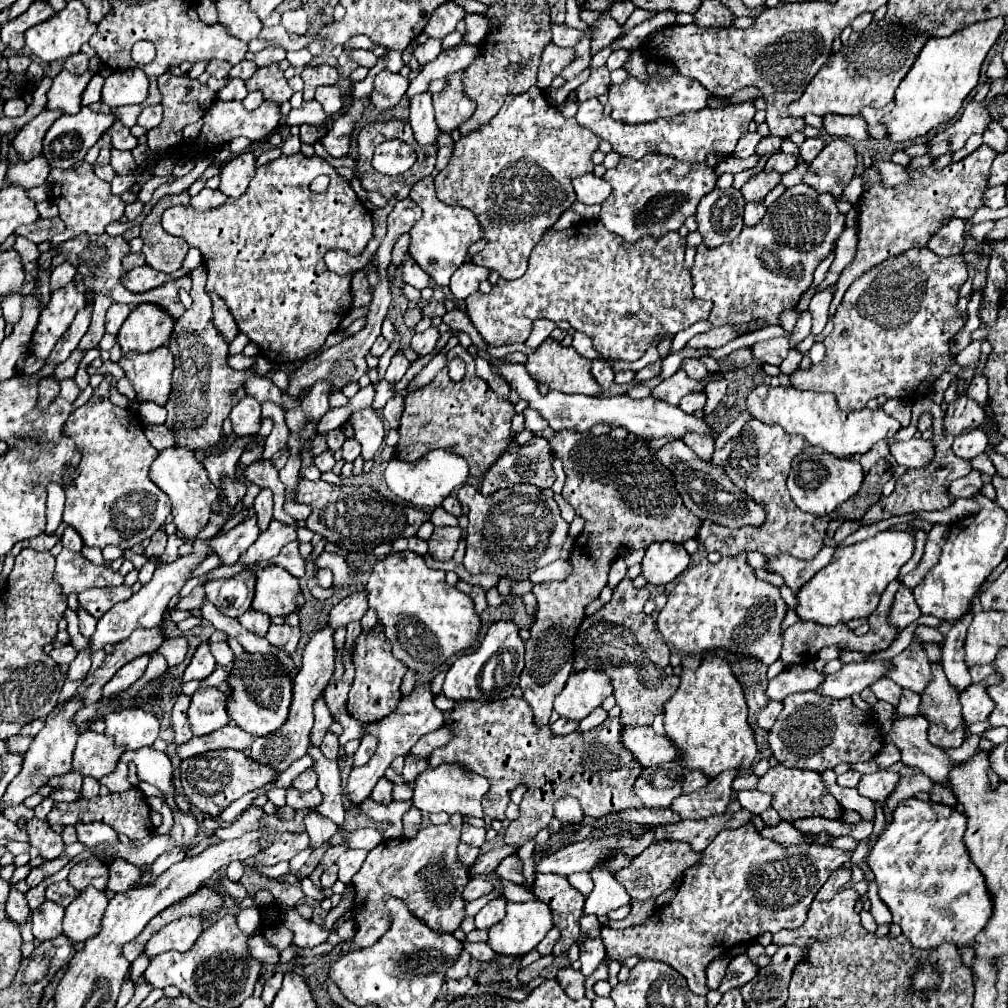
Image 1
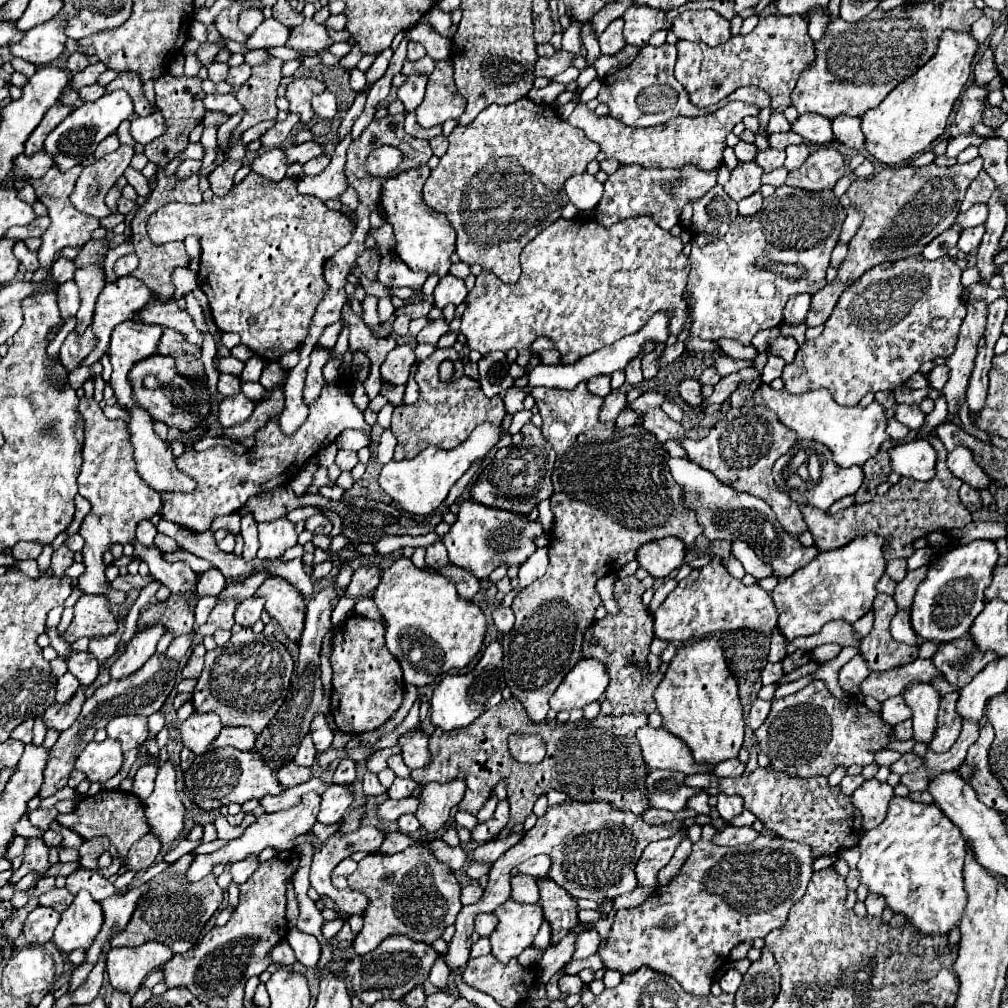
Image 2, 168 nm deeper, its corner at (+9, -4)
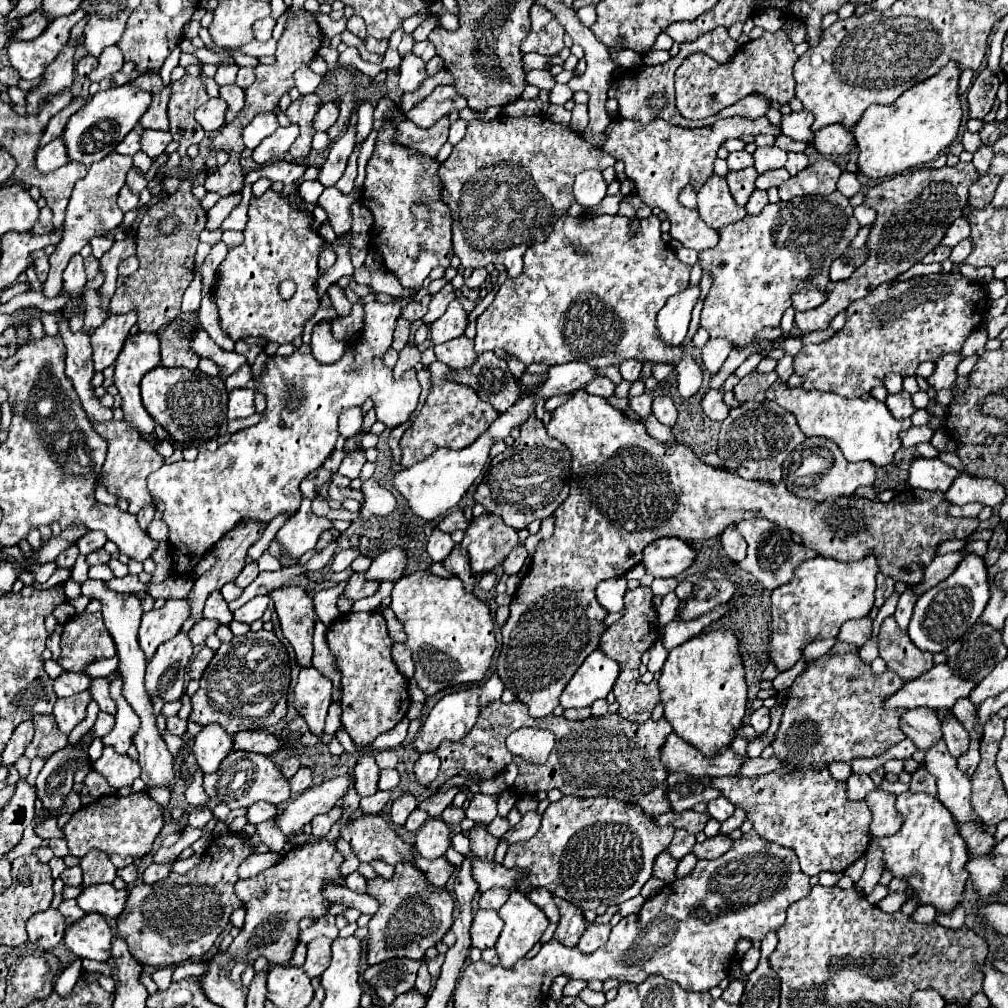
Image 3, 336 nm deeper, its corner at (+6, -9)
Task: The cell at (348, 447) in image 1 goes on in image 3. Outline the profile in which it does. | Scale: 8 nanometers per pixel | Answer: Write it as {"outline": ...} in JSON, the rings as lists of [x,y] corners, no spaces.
{"outline":[[[355,451],[355,453],[351,453],[351,455],[347,455],[347,457],[343,459],[343,463],[339,465],[337,471],[339,471],[341,475],[349,477],[349,479],[355,479],[355,477],[359,477],[359,471],[361,471],[363,463],[365,463],[365,455],[363,455],[361,451]]]}

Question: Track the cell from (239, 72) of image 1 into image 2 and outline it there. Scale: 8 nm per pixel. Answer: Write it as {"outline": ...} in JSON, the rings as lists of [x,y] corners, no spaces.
{"outline":[[[240,64],[236,68],[230,68],[230,74],[228,74],[228,84],[232,84],[234,88],[240,88],[246,80],[250,78],[250,66],[248,64]]]}

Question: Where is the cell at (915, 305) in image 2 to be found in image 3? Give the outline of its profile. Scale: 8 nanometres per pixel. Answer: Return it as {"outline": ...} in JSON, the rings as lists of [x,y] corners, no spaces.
{"outline":[[[961,273],[887,281],[847,307],[847,321],[841,331],[823,343],[805,345],[801,353],[795,355],[793,369],[795,375],[803,379],[801,389],[861,397],[883,385],[889,373],[911,377],[919,363],[937,361],[937,357],[963,347],[967,335],[985,319],[981,303],[987,303],[985,289]]]}

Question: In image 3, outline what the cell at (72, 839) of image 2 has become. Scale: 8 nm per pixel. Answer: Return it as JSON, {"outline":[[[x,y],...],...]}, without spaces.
{"outline":[[[47,819],[41,825],[35,825],[35,833],[43,839],[53,839],[53,837],[63,837],[63,831],[57,827],[55,819]]]}

